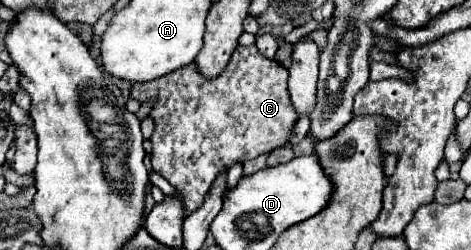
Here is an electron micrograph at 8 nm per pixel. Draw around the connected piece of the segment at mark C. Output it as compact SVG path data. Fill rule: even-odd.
M237 46L225 72L215 80L199 76L195 64L151 84L133 84L131 98L151 104L155 130L151 164L181 196L185 212L195 212L215 178L237 162L287 146L297 112L287 90L287 68L269 60L255 46Z

